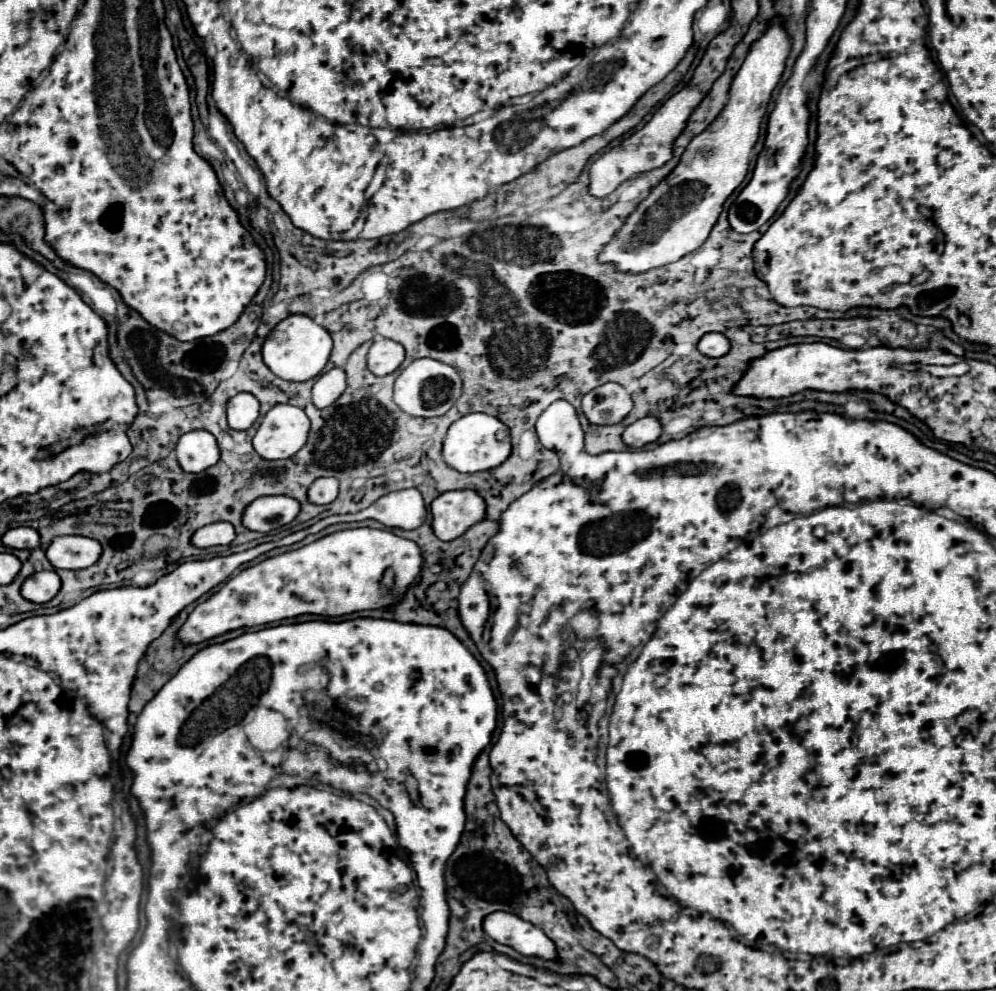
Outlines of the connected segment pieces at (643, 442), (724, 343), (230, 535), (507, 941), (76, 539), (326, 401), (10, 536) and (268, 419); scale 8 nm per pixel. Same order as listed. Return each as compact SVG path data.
M641 418L625 428L623 442L629 448L643 448L661 436L661 424L657 418Z
M709 332L705 334L699 344L697 344L697 350L705 356L711 356L711 358L719 358L719 356L725 356L729 352L729 340L723 336L723 334L717 334L717 332Z
M215 522L195 530L195 534L191 536L191 544L197 548L209 548L217 544L231 544L233 538L235 538L235 530L229 522Z
M491 912L483 918L483 932L499 944L511 946L523 956L557 958L555 944L545 936L545 932L531 922L521 920L509 912Z
M57 536L51 540L45 554L53 568L81 570L99 560L101 544L85 536Z
M331 368L329 372L321 374L313 384L313 404L317 408L327 408L339 394L345 390L345 372L341 368Z
M17 526L17 528L9 528L3 538L1 538L3 546L7 548L35 548L39 544L39 534L33 528L27 526Z
M291 404L273 406L261 420L253 438L255 452L265 460L283 460L297 454L309 434L309 418Z

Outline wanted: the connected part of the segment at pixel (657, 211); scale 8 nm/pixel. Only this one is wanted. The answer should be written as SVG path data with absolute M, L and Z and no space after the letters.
M773 16L767 30L751 44L739 72L735 74L729 100L719 116L685 148L675 170L651 188L649 196L637 204L623 226L603 246L597 260L611 264L617 272L641 274L677 262L685 254L695 252L707 240L717 222L723 202L745 180L749 156L759 138L761 118L767 110L773 88L777 86L785 60L791 50L789 36L783 28L783 16Z

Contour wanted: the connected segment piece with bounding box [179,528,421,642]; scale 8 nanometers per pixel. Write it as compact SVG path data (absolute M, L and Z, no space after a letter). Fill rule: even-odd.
M355 528L343 530L329 536L323 536L299 550L291 550L273 558L267 558L255 566L241 570L235 578L231 578L217 594L209 600L201 602L187 618L183 628L179 630L181 642L203 642L213 636L225 634L237 628L263 626L269 622L279 622L285 618L295 618L301 614L319 614L319 616L345 616L359 610L371 610L381 606L391 606L397 598L401 598L407 586L415 580L421 566L421 552L415 542L395 536L389 530L373 530L373 528ZM385 568L393 568L393 596L385 596L381 590L381 578Z

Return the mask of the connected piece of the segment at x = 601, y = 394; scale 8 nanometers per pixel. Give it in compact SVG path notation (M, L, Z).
M615 382L597 386L583 398L583 414L591 424L599 426L619 424L631 412L631 408L633 400L629 392Z

